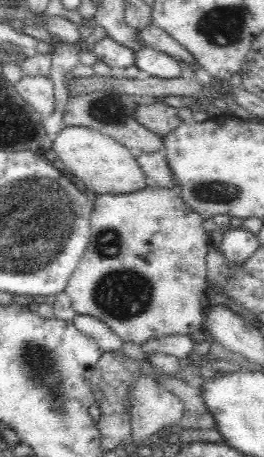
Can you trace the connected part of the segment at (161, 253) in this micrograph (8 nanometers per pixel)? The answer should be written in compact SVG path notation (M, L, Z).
M161 185L156 186L145 186L142 189L136 190L135 192L128 192L128 193L105 193L96 196L96 202L94 204L94 209L91 215L91 228L90 228L90 239L87 245L87 250L85 250L83 256L80 258L73 274L68 278L66 288L64 290L65 294L69 296L71 305L73 310L77 315L86 315L86 316L93 316L93 318L103 322L117 337L119 337L122 342L135 342L140 345L144 340L149 339L159 339L163 336L170 336L170 335L189 335L189 336L199 336L199 334L195 334L197 330L203 330L204 325L204 318L205 314L203 313L203 307L201 306L202 300L204 299L204 294L206 289L206 262L205 262L205 255L207 249L211 245L211 236L206 232L203 226L203 219L204 217L201 216L199 213L195 212L192 208L189 208L184 202L182 198L179 198L179 195L173 188L167 188Z

